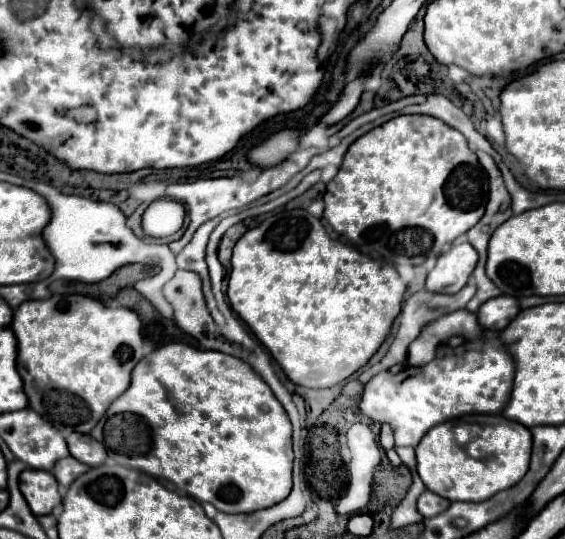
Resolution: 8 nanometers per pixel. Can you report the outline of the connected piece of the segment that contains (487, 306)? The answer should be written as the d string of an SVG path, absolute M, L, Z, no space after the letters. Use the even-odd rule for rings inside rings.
M497 296L489 302L485 302L481 308L479 308L479 324L485 326L485 328L491 328L491 330L505 330L509 326L509 322L519 314L521 306L519 306L519 300L513 298L513 296Z

